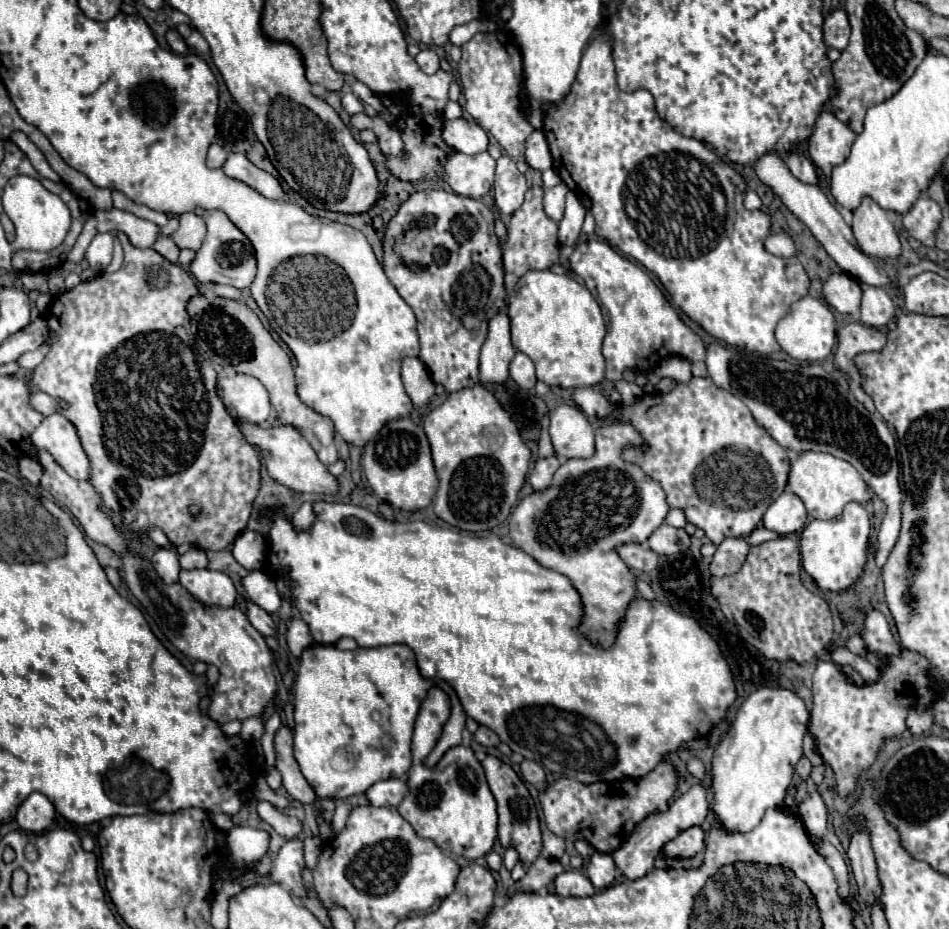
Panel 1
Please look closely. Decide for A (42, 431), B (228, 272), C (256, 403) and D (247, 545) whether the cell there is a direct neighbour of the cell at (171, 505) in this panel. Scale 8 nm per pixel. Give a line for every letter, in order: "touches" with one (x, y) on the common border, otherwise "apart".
A: touches (80, 442)
B: touches (194, 277)
C: touches (223, 402)
D: touches (238, 535)

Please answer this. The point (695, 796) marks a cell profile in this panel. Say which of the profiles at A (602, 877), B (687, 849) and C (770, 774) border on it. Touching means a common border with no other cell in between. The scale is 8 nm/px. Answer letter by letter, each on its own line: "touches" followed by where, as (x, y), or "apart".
A: touches (614, 862)
B: touches (676, 836)
C: touches (709, 799)

